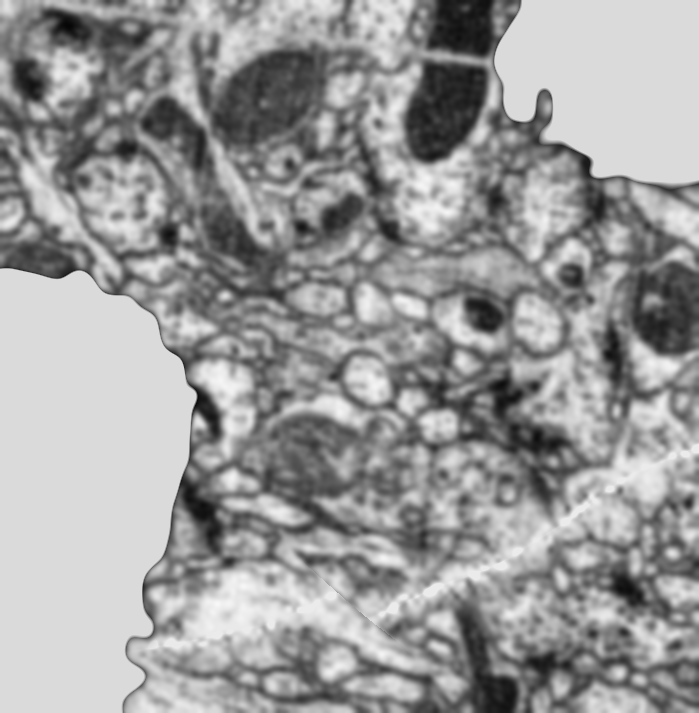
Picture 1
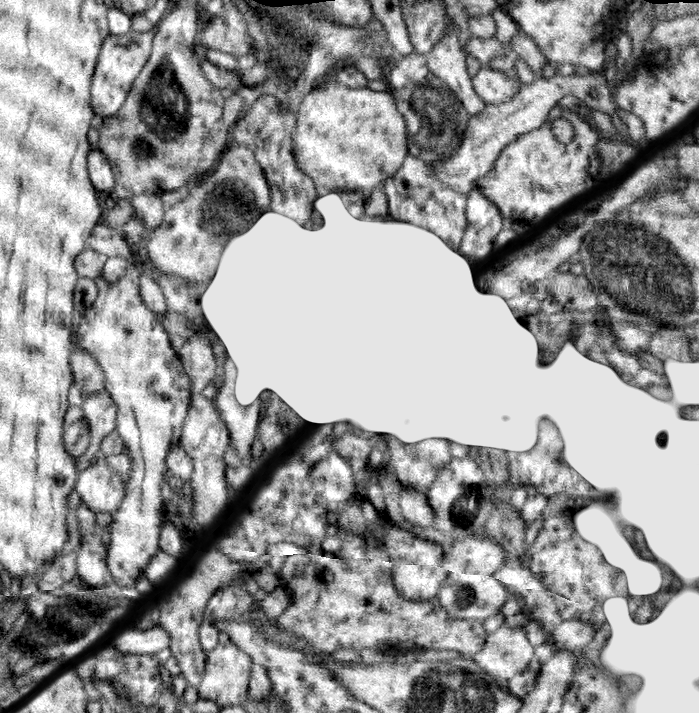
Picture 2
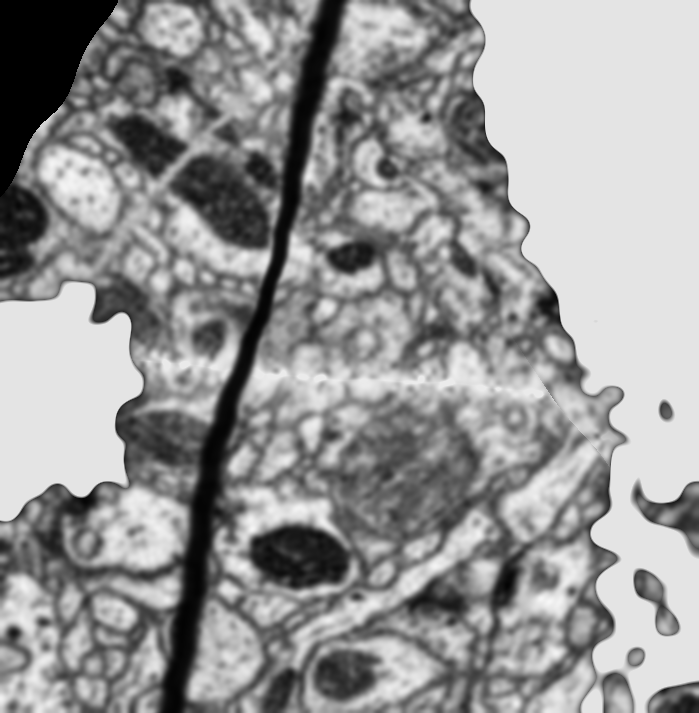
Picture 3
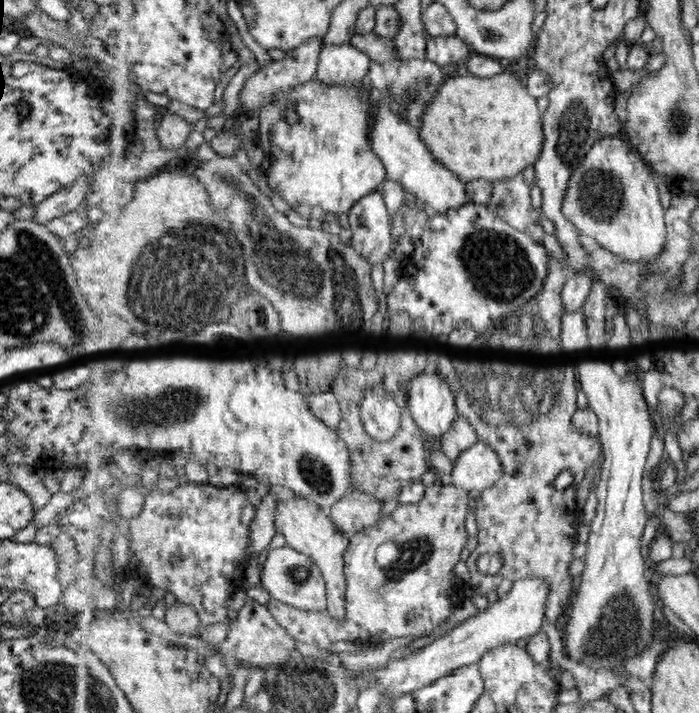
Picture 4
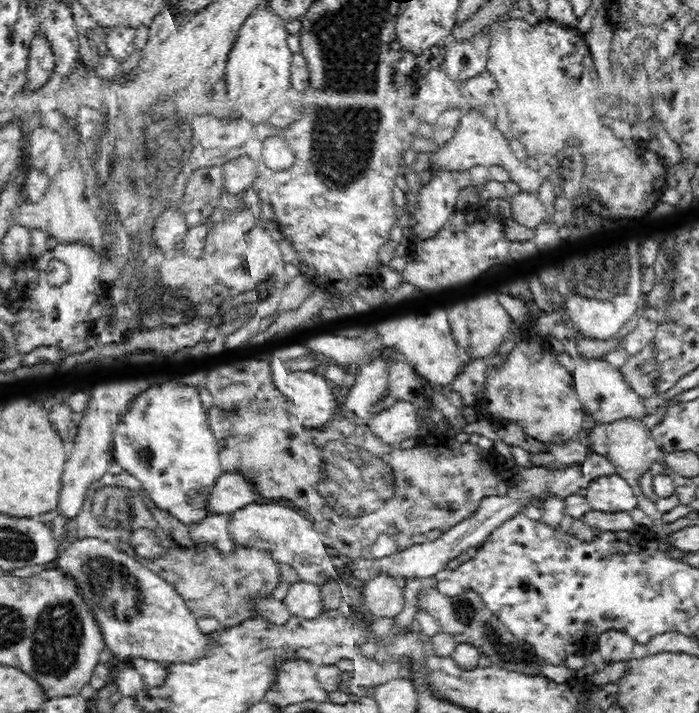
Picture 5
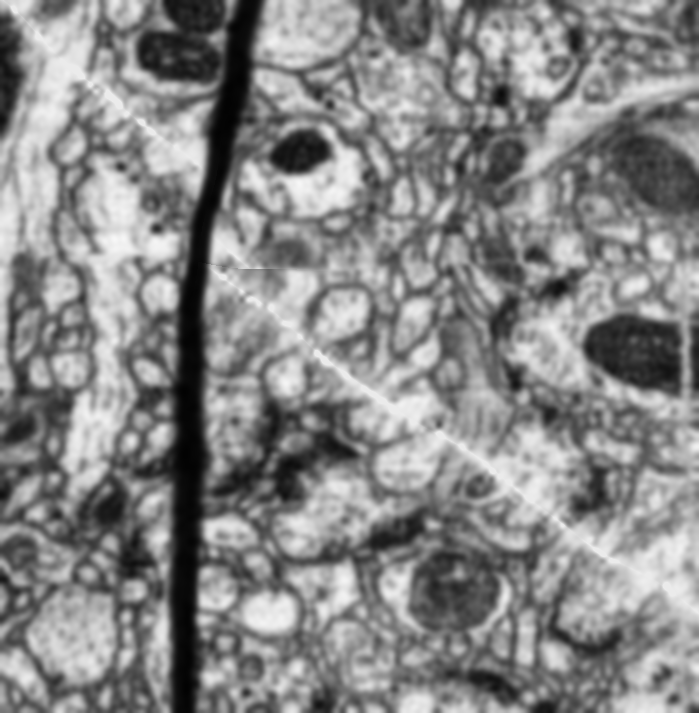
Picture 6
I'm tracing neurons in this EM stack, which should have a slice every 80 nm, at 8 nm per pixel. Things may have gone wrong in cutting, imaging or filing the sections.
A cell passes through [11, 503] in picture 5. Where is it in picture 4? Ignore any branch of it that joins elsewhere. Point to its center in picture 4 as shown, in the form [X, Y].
[492, 129]

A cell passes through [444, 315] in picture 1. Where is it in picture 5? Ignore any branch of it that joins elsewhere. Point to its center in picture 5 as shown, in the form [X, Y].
[421, 333]

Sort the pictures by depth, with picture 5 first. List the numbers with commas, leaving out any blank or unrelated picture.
5, 6, 1, 2, 3, 4

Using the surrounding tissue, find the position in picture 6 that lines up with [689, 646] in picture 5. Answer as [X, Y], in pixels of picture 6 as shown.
[119, 668]

